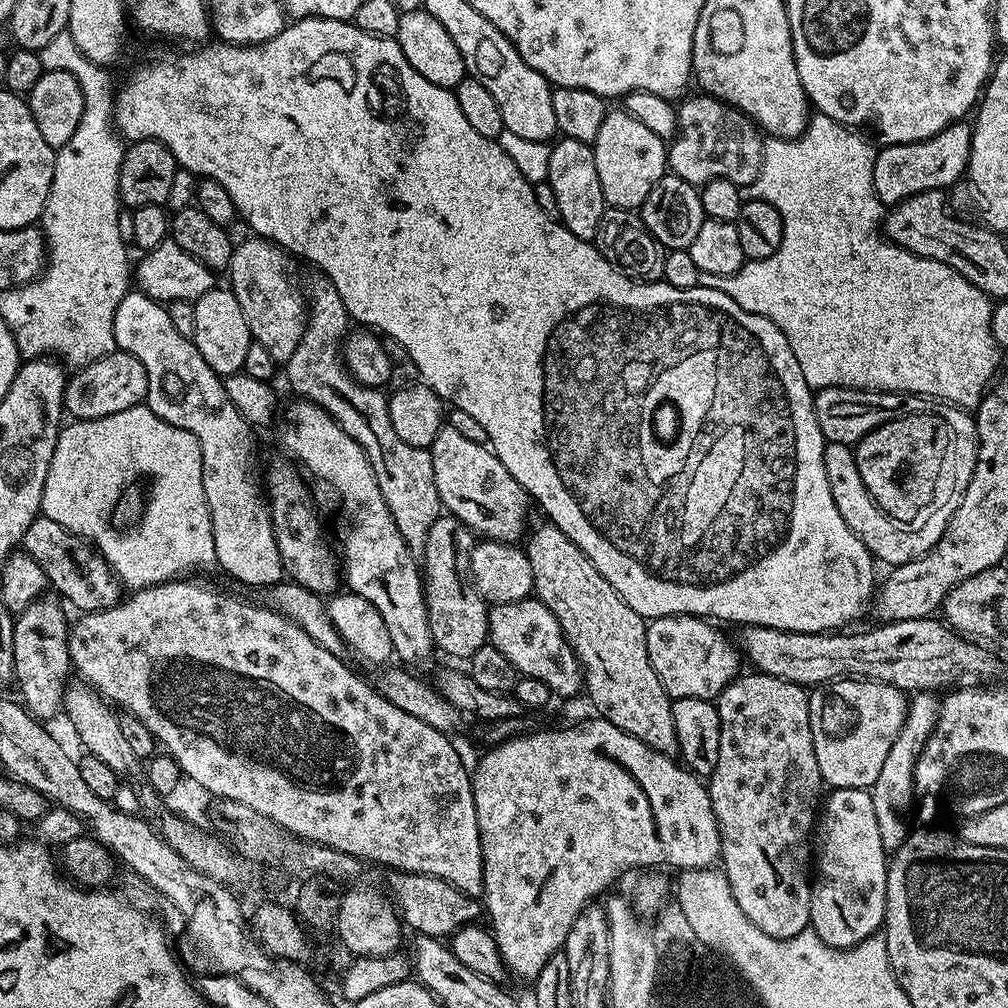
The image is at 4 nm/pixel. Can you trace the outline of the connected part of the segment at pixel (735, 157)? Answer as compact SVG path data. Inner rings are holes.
M699 95L681 99L676 108L676 136L667 145L671 175L697 186L718 178L726 178L737 186L753 184L764 164L761 129L725 100Z

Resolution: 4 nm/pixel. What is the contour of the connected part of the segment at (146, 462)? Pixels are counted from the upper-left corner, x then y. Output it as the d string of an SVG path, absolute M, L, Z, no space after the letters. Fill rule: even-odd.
M136 404L130 410L118 410L106 418L76 420L61 427L58 446L54 446L54 458L50 458L50 470L46 474L46 486L42 490L40 511L50 522L58 522L73 536L97 544L99 555L112 556L108 563L113 573L128 590L151 588L153 584L165 584L168 580L192 574L195 568L204 568L207 564L217 563L214 548L214 526L211 524L210 510L206 494L203 492L202 460L200 442L193 433L186 429L172 426L158 418L148 406ZM136 472L152 472L156 477L156 500L144 516L144 528L140 528L140 540L132 540L129 532L119 532L108 528L108 504L116 500L120 484Z

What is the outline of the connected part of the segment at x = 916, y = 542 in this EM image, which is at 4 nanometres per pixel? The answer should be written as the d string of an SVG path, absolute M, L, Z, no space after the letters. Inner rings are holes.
M825 443L824 465L826 466L826 482L830 482L830 494L834 494L834 506L838 506L838 514L842 514L842 522L850 526L850 530L860 539L862 546L866 546L868 553L881 565L884 563L888 564L887 566L895 566L914 562L914 558L925 556L936 545L938 538L942 538L940 528L946 530L947 526L944 522L944 512L937 512L932 508L919 521L920 528L905 526L901 521L887 516L866 490L858 474L855 451L849 445Z

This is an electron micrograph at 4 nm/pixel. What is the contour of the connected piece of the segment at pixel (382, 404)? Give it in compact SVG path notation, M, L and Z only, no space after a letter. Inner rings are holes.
M316 274L312 280L312 304L310 300L310 311L307 313L307 327L304 330L303 339L298 342L294 354L290 355L286 363L288 369L288 384L296 391L295 395L302 400L309 400L312 404L317 404L366 454L370 466L374 470L374 478L378 478L378 486L382 490L382 498L386 498L390 514L398 526L398 534L406 542L406 546L411 550L412 555L423 557L426 546L426 534L430 526L442 515L442 505L438 486L434 486L434 462L429 449L410 446L410 442L402 442L398 434L394 434L394 426L390 426L390 410L388 409L388 396L381 389L371 388L365 384L358 383L347 368L344 367L342 355L342 341L350 331L350 317L338 290L334 290L334 282L322 274Z

